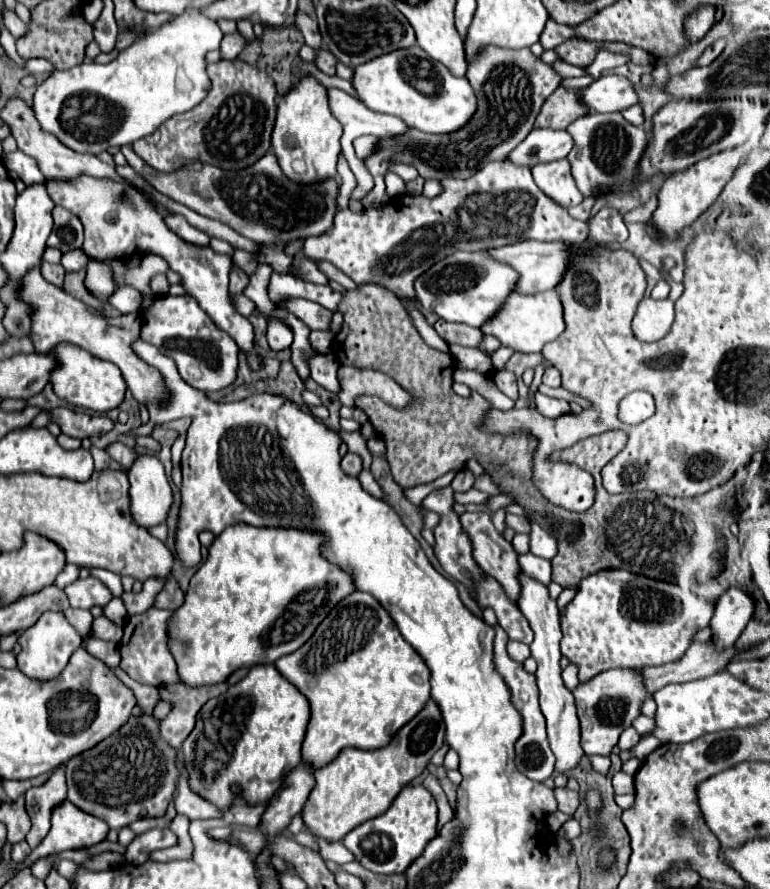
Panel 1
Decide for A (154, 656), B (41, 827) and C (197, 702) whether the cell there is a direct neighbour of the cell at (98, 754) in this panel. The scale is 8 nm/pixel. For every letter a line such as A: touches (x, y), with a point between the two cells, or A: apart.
A: touches (146, 684)
B: touches (65, 782)
C: touches (164, 739)

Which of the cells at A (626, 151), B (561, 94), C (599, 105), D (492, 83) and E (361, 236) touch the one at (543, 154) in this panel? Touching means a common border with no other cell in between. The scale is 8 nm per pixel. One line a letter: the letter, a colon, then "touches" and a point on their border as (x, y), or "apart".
A: touches (573, 142)
B: touches (550, 128)
C: apart
D: touches (521, 142)
E: touches (519, 164)

